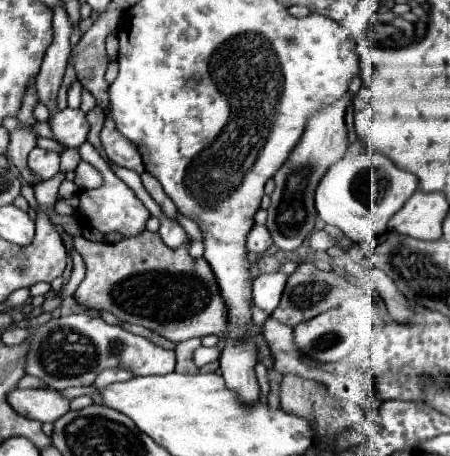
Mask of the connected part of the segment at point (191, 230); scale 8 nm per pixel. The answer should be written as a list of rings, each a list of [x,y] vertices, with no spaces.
[[[177,212],[177,221],[185,229],[191,240],[202,241],[202,234],[199,226],[192,220],[188,219],[180,212]]]

